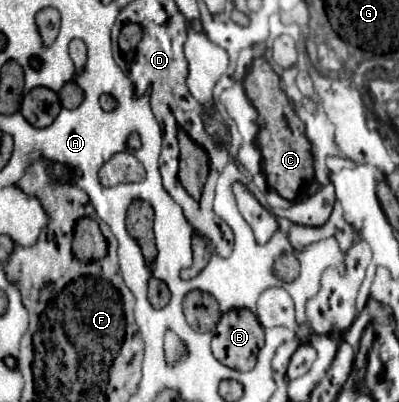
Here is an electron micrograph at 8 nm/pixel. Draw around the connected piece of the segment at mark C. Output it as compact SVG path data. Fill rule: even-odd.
M261 57L253 59L243 79L243 89L259 113L257 145L263 155L263 173L267 185L275 189L283 199L293 201L297 199L299 191L313 179L313 157L311 157L311 145L303 131L305 125L291 109L287 95L279 89L277 73L271 69L271 65L265 59Z

